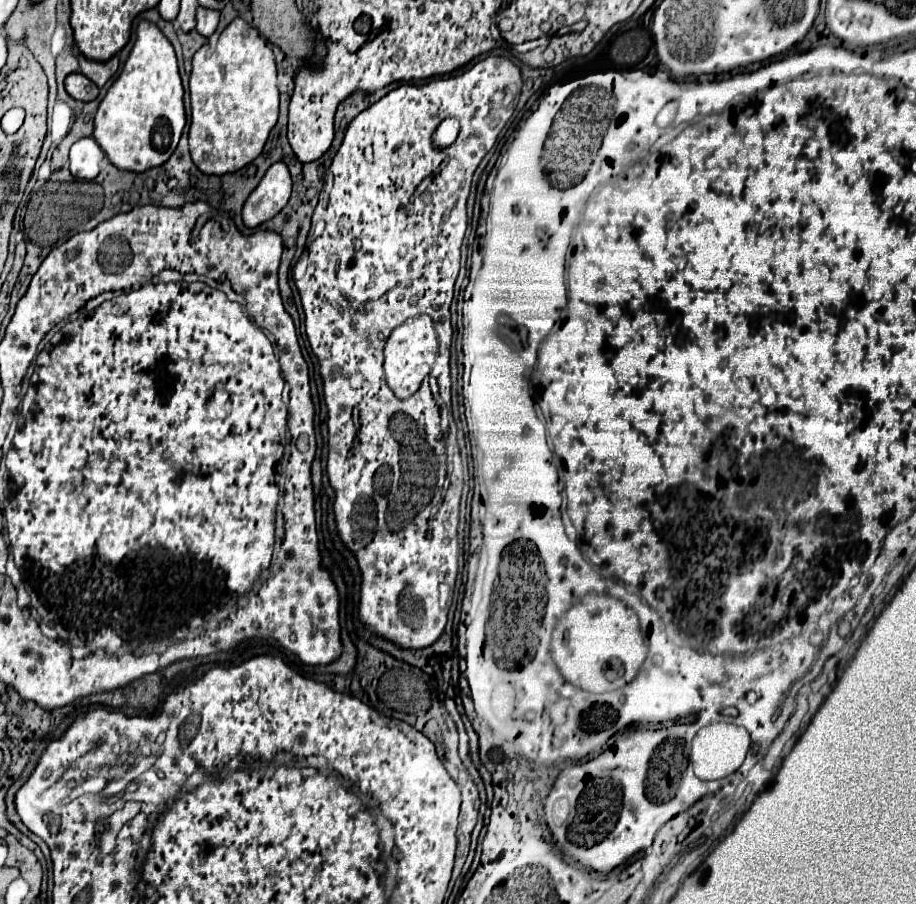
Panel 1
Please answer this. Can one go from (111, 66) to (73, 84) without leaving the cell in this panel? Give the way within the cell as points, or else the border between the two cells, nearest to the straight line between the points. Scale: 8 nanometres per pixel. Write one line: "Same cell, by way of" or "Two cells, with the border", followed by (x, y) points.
Two cells, with the border (81, 73), (84, 76), (87, 76), (89, 79), (91, 79), (91, 81), (95, 83), (95, 85), (98, 85), (100, 88)

